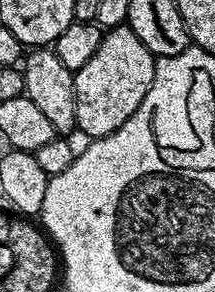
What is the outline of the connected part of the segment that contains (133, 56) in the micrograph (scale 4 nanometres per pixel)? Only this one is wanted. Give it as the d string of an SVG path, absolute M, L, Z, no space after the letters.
M129 26L112 27L104 34L101 45L81 70L74 72L75 100L77 101L77 117L75 126L84 131L91 139L104 139L109 133L121 129L133 113L137 113L137 105L145 101L145 93L149 93L156 56L152 55L145 45L133 33Z

